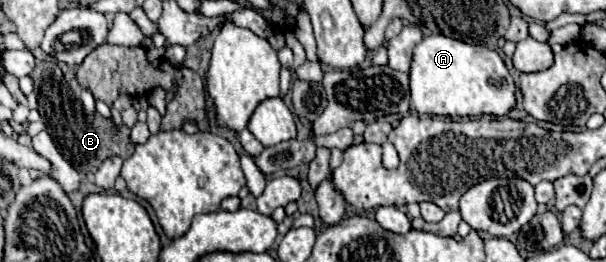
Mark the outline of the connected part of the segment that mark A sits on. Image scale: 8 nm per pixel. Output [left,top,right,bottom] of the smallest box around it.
[410,35,516,117]

